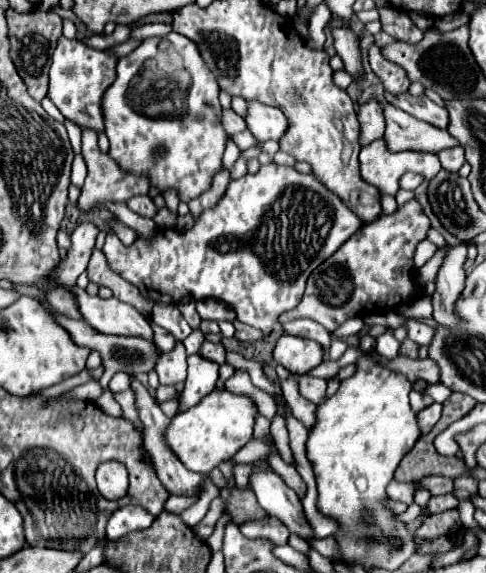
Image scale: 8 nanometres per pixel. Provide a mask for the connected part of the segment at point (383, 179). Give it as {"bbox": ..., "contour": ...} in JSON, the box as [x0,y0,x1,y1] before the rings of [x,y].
{"bbox":[359,140,441,196],"contour":[[[383,140],[363,146],[359,152],[359,172],[365,182],[373,184],[381,194],[395,196],[399,190],[399,180],[411,170],[423,170],[427,180],[435,178],[441,164],[435,154],[427,152],[389,152]]]}

